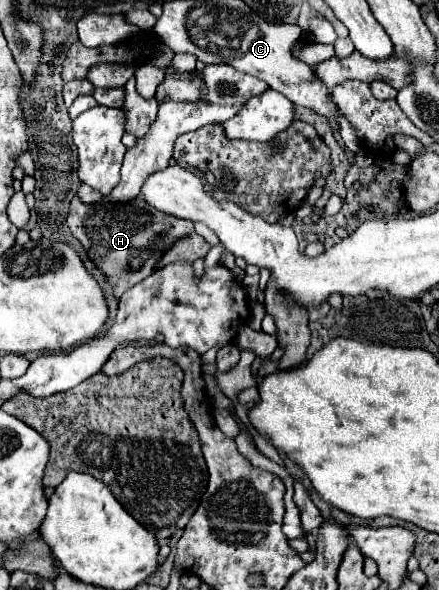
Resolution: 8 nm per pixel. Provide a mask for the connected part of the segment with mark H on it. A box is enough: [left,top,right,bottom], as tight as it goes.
[66,195,194,297]

